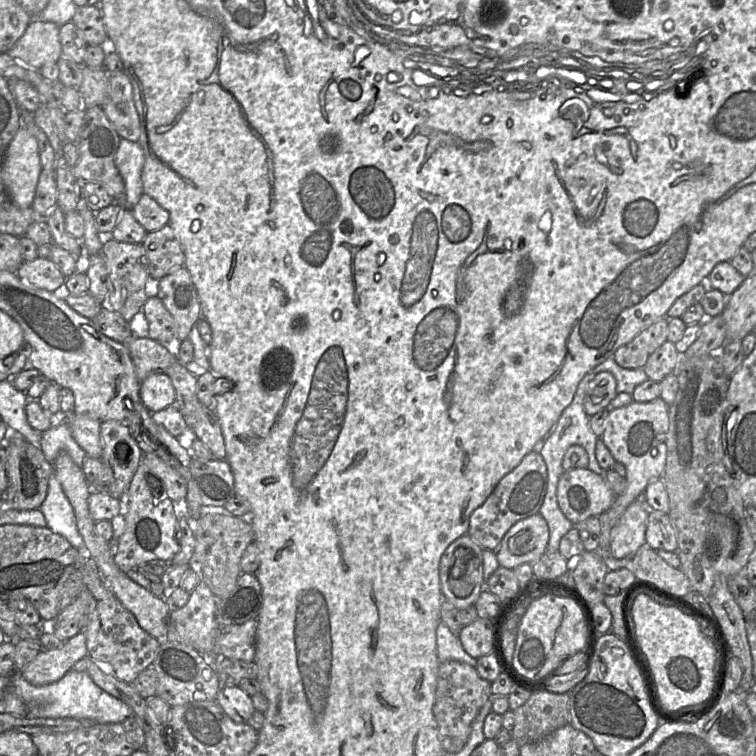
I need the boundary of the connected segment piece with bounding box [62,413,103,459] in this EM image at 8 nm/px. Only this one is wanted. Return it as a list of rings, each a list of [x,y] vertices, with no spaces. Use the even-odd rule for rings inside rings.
[[[66,414],[66,421],[79,446],[88,457],[102,459],[103,443],[101,440],[101,421],[83,414]]]

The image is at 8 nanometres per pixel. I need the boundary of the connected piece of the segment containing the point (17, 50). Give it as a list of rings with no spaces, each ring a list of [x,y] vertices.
[[[32,20],[9,56],[37,70],[57,63],[63,56],[59,29],[56,23]]]

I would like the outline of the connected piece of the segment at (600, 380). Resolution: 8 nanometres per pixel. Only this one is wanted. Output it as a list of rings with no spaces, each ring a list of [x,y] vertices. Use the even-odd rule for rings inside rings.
[[[607,371],[598,373],[589,382],[584,396],[584,410],[588,416],[591,417],[608,406],[618,394],[616,385],[614,375]]]

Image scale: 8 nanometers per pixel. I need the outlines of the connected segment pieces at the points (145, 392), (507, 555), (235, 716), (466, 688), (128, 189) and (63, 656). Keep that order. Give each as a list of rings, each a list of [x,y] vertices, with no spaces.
[[[152,373],[140,383],[140,399],[150,412],[174,406],[176,393],[166,373]]]
[[[539,514],[516,522],[504,535],[496,552],[501,567],[515,569],[522,564],[533,564],[546,553],[549,541],[549,528],[545,519]]]
[[[222,686],[217,703],[225,714],[236,723],[247,723],[255,712],[252,698],[238,686]]]
[[[455,660],[439,664],[433,714],[445,754],[462,750],[470,736],[475,717],[491,695],[491,683],[482,679],[475,667]]]
[[[121,138],[115,155],[115,165],[124,181],[124,208],[133,208],[143,192],[141,177],[145,155],[137,142]]]
[[[85,633],[65,641],[59,647],[42,649],[39,654],[27,664],[22,675],[24,679],[34,686],[43,686],[60,680],[69,672],[74,664],[88,655]]]

